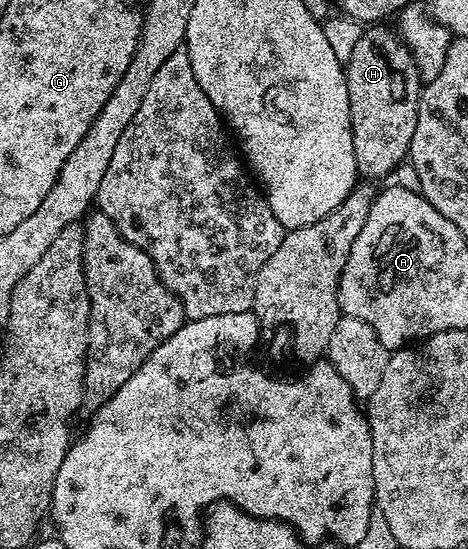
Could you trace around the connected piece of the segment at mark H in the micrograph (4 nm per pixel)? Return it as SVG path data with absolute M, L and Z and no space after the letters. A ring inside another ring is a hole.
M374 24L360 36L360 44L352 50L352 56L344 64L348 84L348 112L352 128L352 152L356 156L356 168L366 180L386 178L401 162L407 161L412 144L412 132L418 123L418 98L422 94L423 81L418 75L418 64L389 25Z

